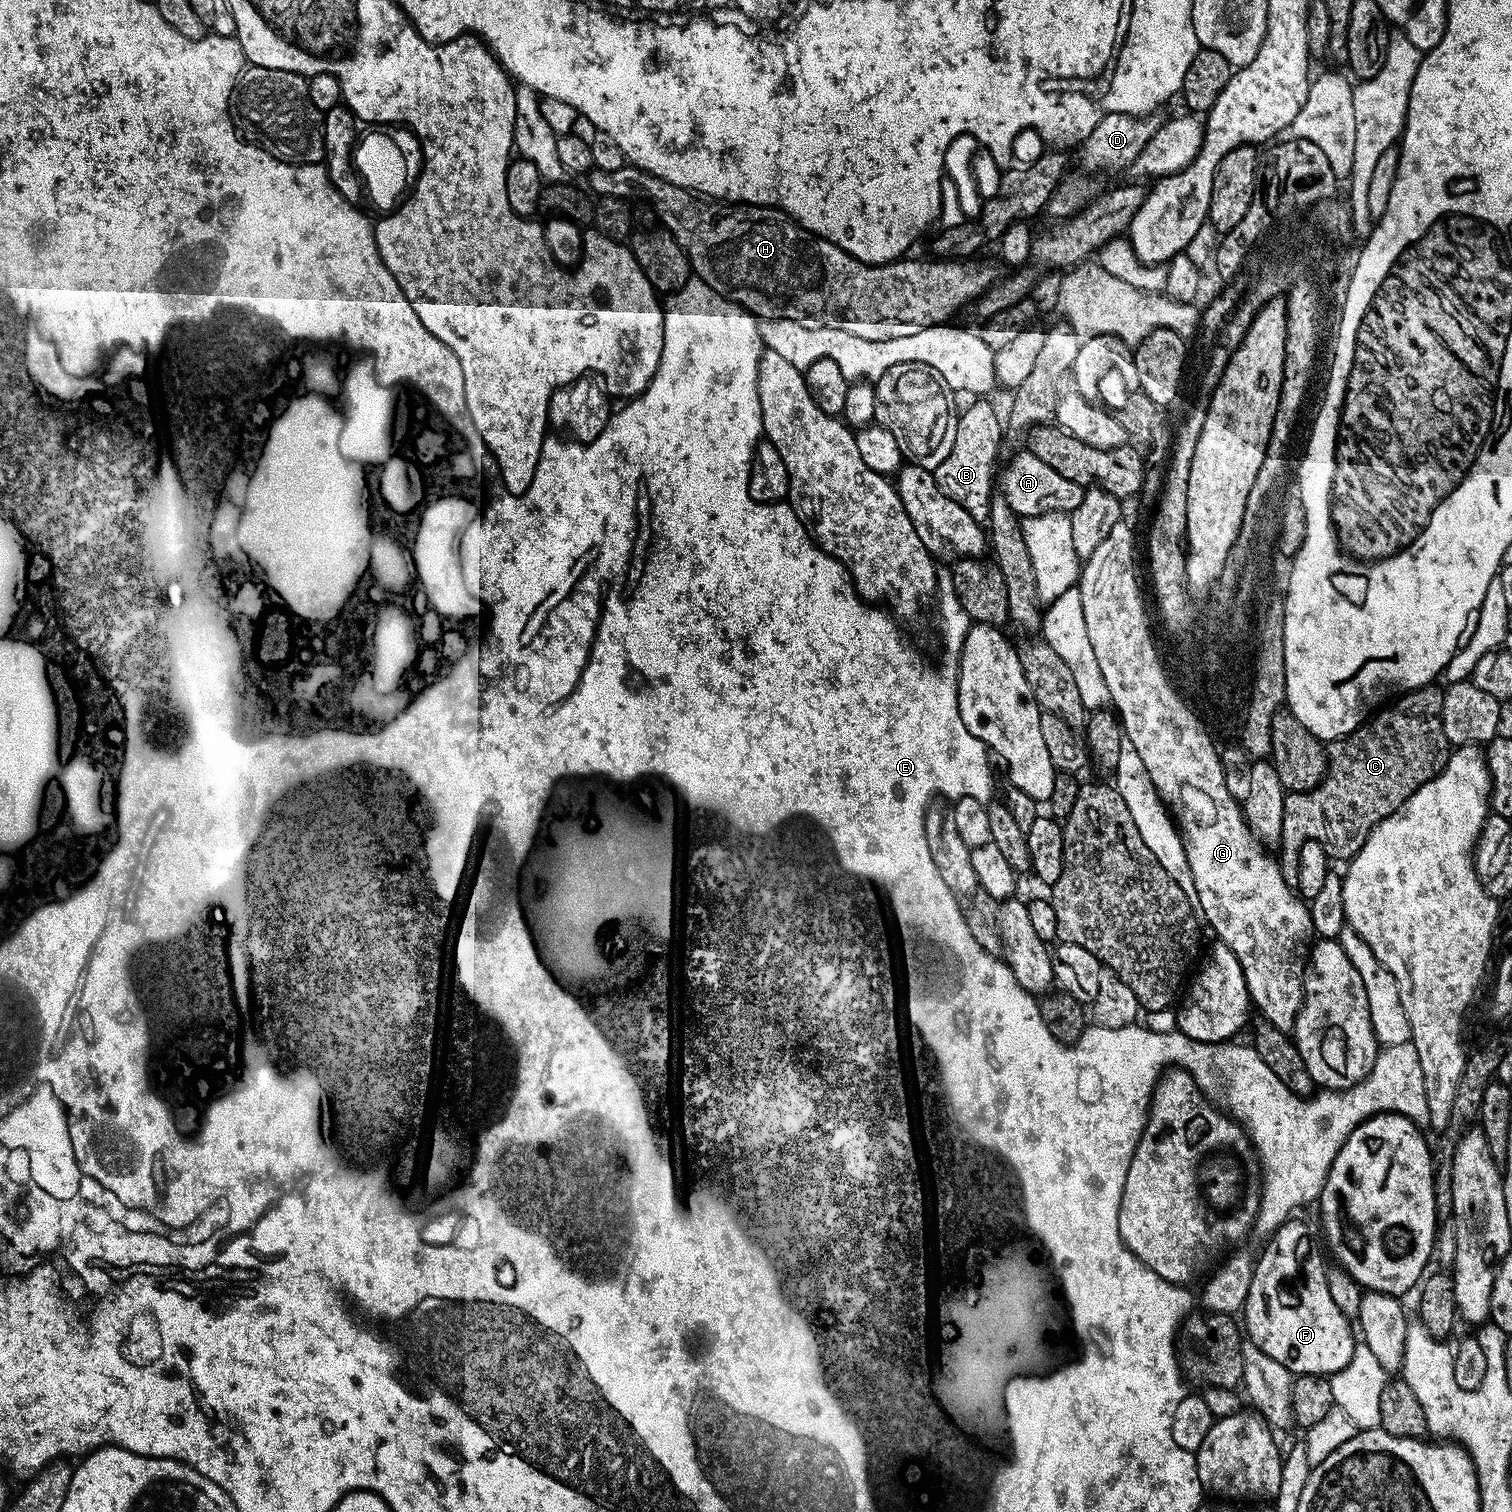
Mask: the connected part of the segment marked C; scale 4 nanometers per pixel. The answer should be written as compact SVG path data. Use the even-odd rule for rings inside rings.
M1430 683L1397 695L1391 703L1375 713L1377 716L1373 720L1371 717L1342 739L1331 741L1326 748L1328 769L1322 782L1310 792L1288 792L1285 795L1278 863L1287 885L1294 888L1298 884L1298 853L1303 843L1312 840L1318 842L1333 861L1351 860L1358 850L1362 850L1368 834L1374 830L1374 826L1378 826L1378 822L1390 818L1390 814L1397 812L1422 785L1434 779L1447 766L1450 745L1446 730L1442 730L1444 688L1436 687L1435 683Z

